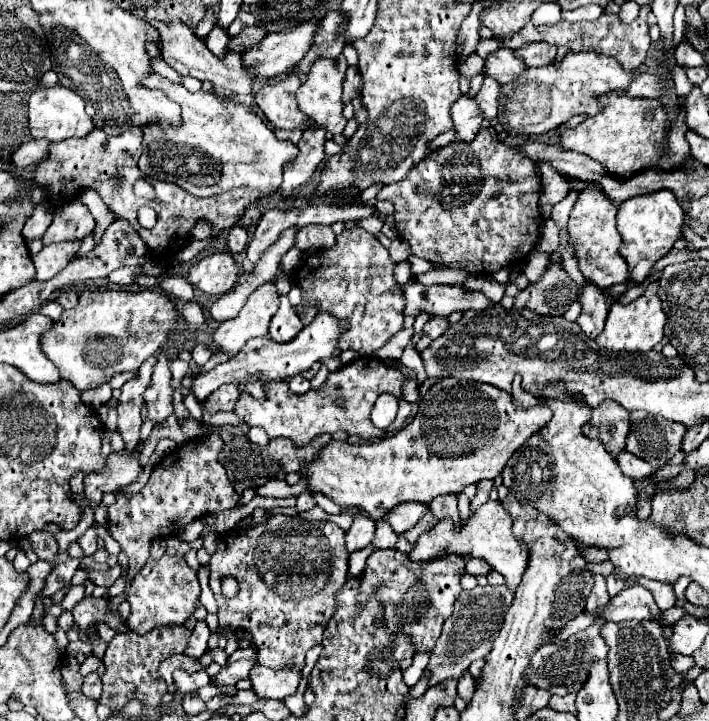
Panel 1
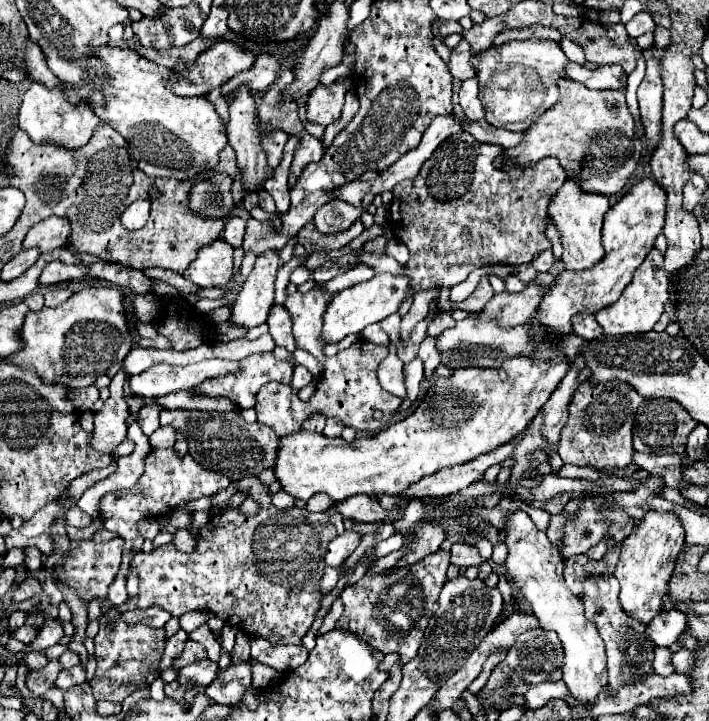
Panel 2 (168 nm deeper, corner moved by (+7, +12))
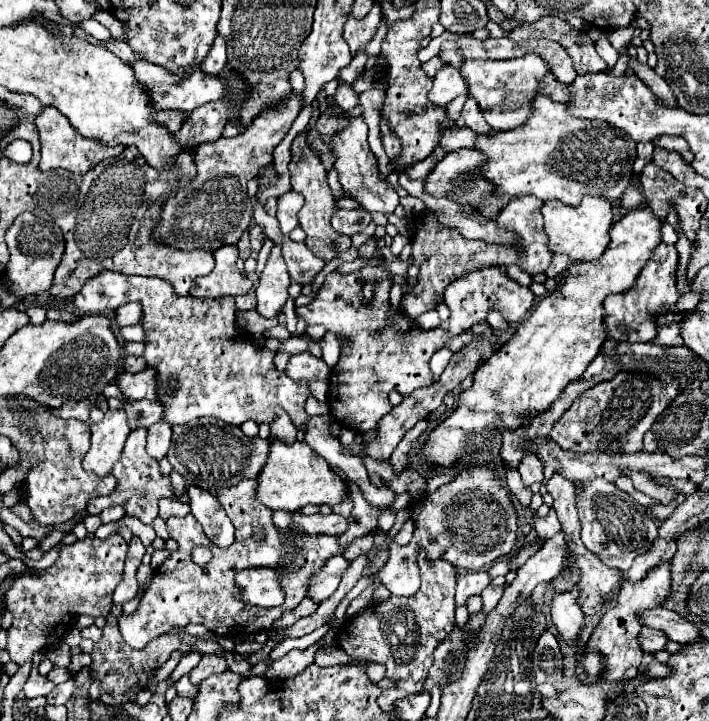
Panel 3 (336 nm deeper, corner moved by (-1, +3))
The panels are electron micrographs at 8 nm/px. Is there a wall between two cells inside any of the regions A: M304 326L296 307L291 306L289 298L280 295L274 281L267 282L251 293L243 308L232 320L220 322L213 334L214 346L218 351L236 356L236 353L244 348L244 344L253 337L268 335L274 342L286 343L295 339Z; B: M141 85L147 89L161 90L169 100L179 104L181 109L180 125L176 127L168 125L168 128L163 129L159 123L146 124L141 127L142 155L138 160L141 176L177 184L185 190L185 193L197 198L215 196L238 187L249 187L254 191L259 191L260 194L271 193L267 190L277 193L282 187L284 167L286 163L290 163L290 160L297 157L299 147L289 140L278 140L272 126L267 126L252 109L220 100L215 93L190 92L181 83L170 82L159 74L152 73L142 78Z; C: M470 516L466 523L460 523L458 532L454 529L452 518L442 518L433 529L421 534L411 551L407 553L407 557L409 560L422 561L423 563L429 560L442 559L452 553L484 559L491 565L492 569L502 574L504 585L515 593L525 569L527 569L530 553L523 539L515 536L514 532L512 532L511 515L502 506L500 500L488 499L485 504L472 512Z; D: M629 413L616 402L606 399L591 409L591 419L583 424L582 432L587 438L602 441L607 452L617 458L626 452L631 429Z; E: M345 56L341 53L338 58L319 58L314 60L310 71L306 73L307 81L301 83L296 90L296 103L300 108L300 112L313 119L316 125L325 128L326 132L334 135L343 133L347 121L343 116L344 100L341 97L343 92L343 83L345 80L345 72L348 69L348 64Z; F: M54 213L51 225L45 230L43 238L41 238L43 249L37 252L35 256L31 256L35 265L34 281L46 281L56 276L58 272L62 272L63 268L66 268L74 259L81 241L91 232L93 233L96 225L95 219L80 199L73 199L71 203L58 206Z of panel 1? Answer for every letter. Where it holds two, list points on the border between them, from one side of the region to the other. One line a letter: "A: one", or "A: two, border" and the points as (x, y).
A: two, border (280, 295), (276, 312), (269, 322), (268, 334)
B: one
C: one
D: one
E: one
F: two, border (80, 241), (65, 240), (48, 243), (44, 246)

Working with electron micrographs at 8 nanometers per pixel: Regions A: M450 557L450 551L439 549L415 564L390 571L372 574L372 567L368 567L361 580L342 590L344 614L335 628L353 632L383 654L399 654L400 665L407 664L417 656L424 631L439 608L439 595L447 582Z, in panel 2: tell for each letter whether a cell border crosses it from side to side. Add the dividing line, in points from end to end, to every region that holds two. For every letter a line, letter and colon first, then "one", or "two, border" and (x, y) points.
A: one

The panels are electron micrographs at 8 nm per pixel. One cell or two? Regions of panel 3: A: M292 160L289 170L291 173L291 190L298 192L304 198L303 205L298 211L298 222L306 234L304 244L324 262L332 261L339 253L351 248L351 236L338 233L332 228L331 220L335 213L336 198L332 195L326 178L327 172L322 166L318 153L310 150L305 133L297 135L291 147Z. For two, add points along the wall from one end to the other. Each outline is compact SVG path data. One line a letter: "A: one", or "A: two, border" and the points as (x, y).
A: one

